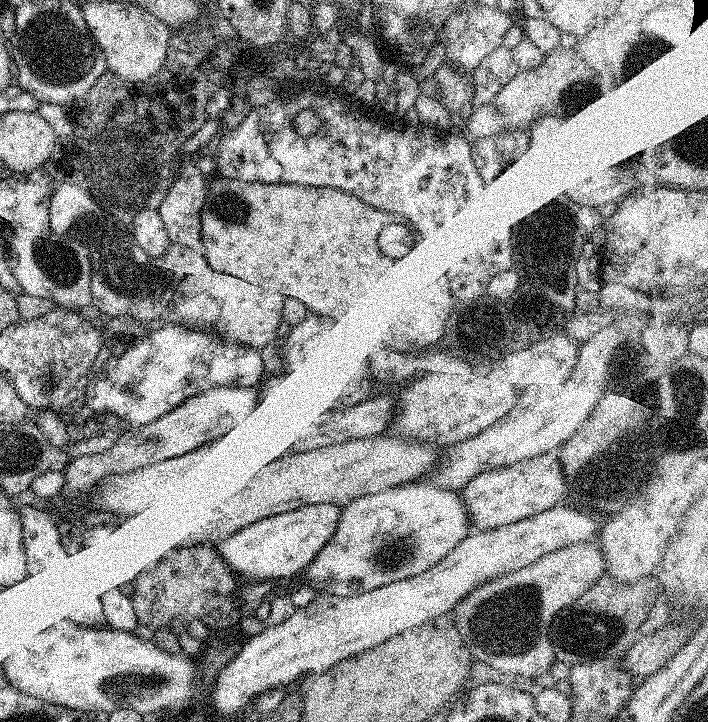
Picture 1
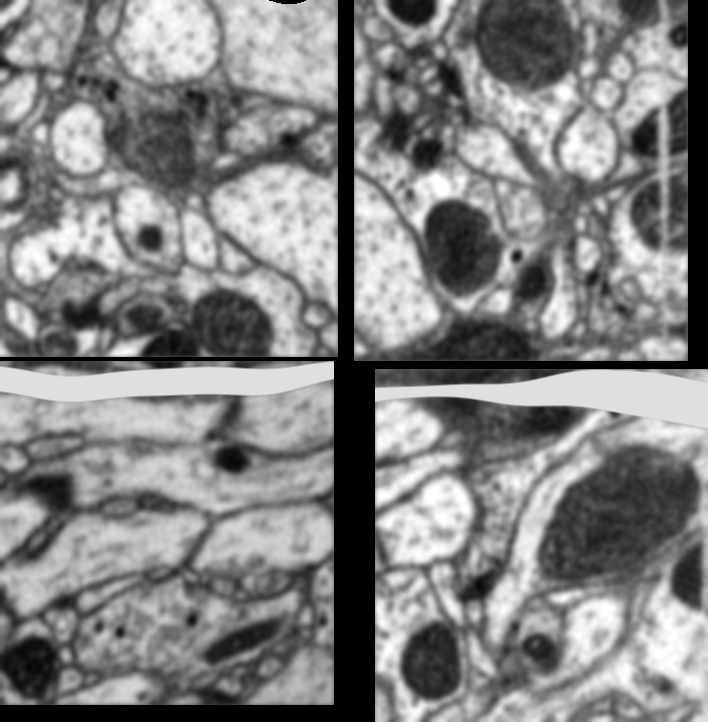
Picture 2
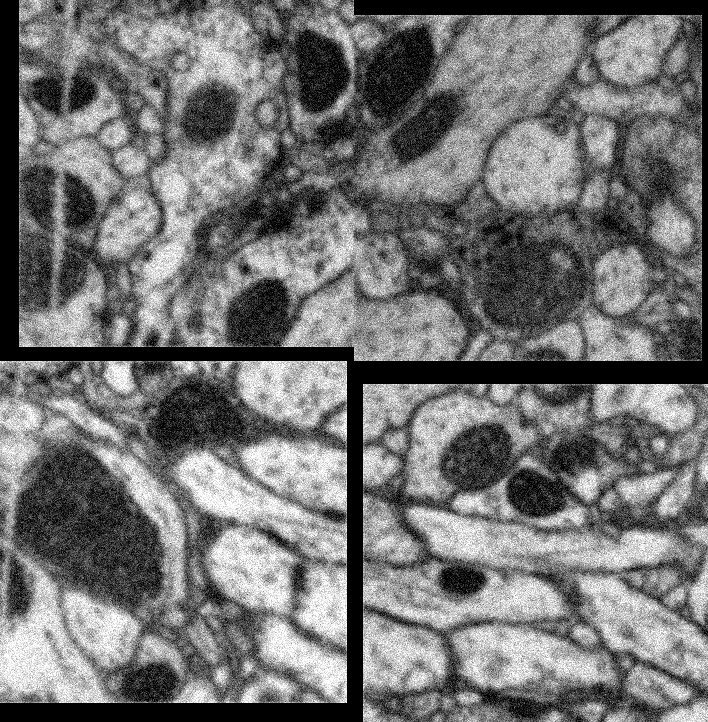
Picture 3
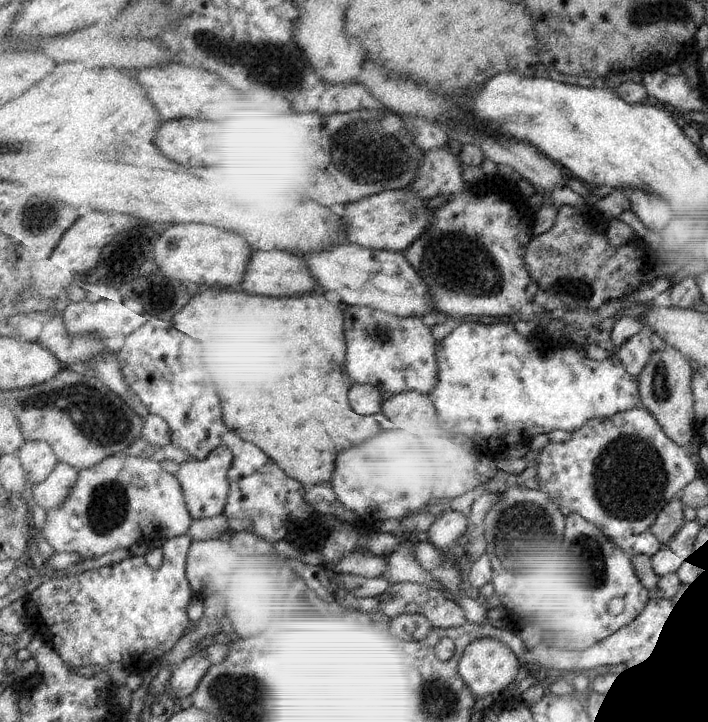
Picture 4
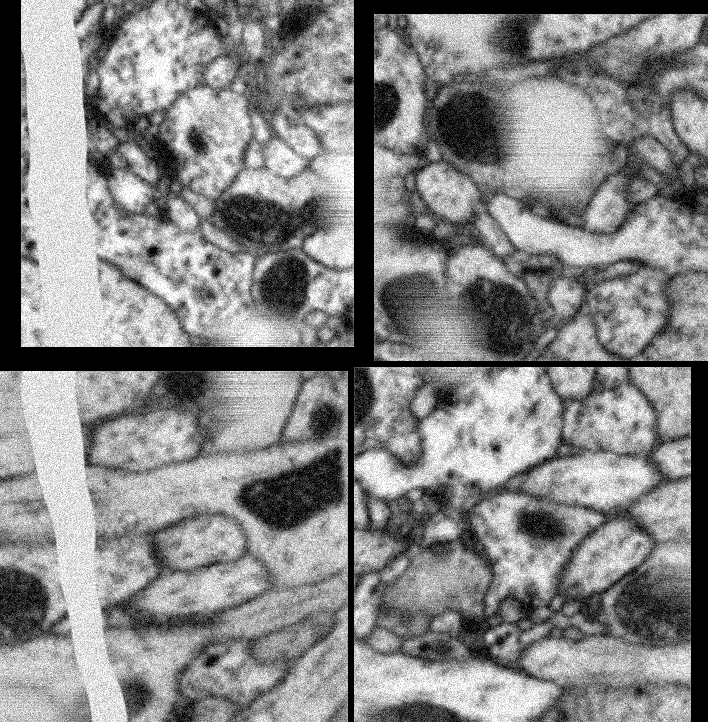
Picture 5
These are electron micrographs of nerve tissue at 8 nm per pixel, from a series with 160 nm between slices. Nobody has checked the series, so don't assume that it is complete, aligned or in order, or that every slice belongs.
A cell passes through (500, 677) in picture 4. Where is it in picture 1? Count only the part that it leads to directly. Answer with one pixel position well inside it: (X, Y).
(23, 142)

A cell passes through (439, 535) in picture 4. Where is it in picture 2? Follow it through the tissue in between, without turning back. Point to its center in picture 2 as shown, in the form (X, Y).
(199, 239)

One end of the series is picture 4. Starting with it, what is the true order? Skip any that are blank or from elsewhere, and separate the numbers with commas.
4, 5, 1, 3, 2

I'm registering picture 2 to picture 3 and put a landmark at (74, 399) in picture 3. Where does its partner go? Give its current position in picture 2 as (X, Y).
(608, 329)

